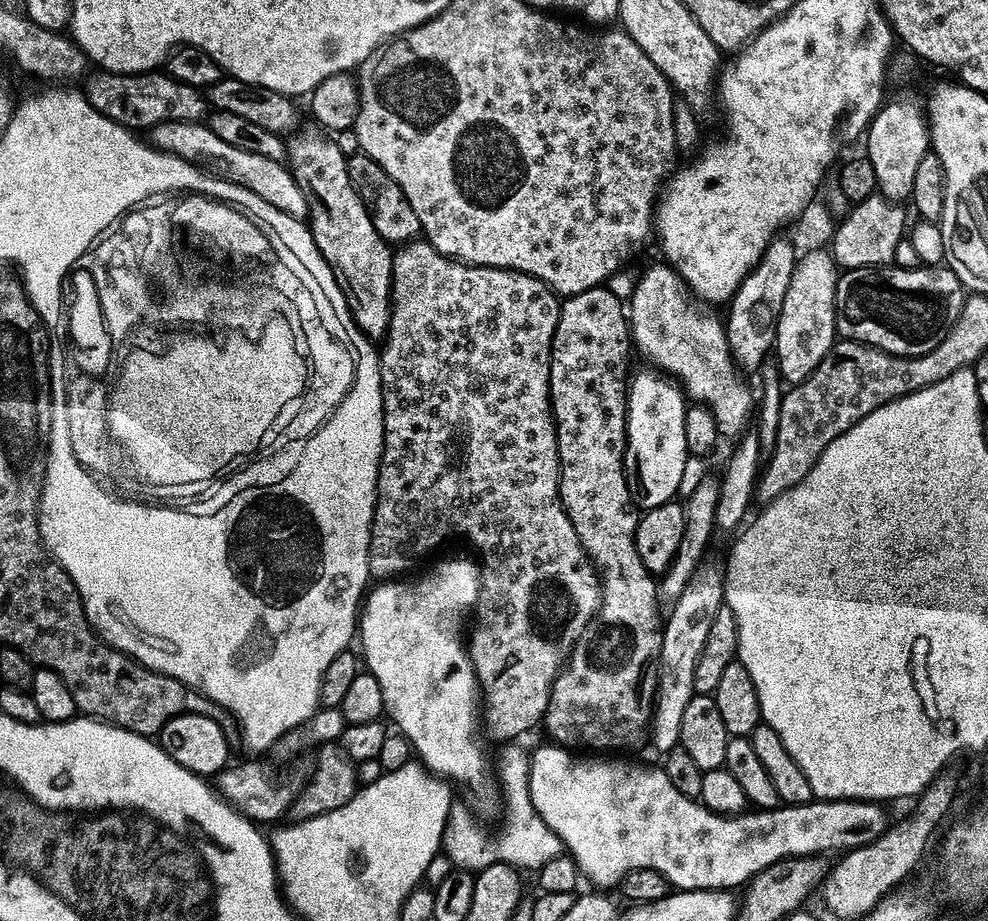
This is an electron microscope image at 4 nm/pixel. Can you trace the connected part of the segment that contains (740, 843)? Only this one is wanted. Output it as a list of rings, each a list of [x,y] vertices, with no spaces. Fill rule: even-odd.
[[[559,747],[540,748],[531,753],[528,793],[532,795],[532,809],[564,844],[567,855],[575,860],[581,873],[587,879],[589,876],[600,890],[619,889],[624,879],[638,870],[660,872],[673,889],[682,892],[740,890],[760,873],[785,861],[795,857],[819,857],[830,852],[846,854],[872,844],[890,829],[888,816],[880,809],[883,807],[871,800],[822,800],[800,804],[797,808],[781,806],[738,816],[721,816],[681,792],[667,771],[639,768],[636,764],[611,764],[608,760],[579,760],[568,753],[571,751],[567,747]]]

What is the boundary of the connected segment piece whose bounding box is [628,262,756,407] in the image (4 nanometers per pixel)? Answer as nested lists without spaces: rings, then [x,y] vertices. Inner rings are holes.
[[[659,263],[645,272],[628,302],[629,324],[637,355],[675,379],[680,378],[684,382],[685,395],[697,405],[711,407],[716,400],[724,402],[728,392],[734,400],[756,400],[748,398],[748,384],[738,378],[738,369],[729,350],[727,325],[716,314],[717,309],[692,296],[674,268]]]

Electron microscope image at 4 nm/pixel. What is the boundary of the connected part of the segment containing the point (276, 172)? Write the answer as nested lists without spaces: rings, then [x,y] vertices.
[[[200,122],[160,124],[151,129],[150,136],[152,136],[151,147],[157,152],[177,160],[184,160],[212,177],[246,187],[258,194],[264,202],[270,202],[271,205],[298,220],[309,219],[308,193],[283,163],[268,160],[265,156],[247,152],[238,146],[230,146],[230,142],[222,142],[222,138],[218,138],[218,134],[214,134],[211,127]]]

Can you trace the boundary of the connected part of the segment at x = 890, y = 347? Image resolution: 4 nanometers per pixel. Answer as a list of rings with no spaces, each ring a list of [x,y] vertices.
[[[921,266],[912,271],[853,268],[845,271],[837,282],[836,331],[845,341],[865,344],[892,356],[922,357],[942,345],[958,322],[965,301],[966,285],[948,266]]]

